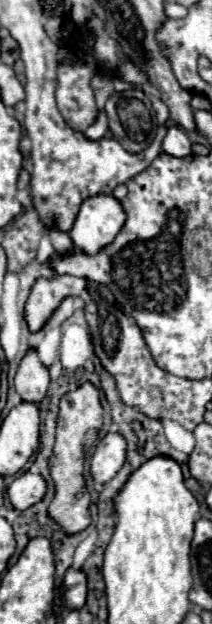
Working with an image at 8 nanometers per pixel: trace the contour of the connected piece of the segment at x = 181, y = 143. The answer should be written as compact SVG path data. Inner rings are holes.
M172 126L168 128L164 140L162 140L162 152L164 154L170 154L170 156L176 156L176 158L182 158L182 156L190 156L192 150L190 150L190 140L188 140L188 134L184 128L180 126Z

